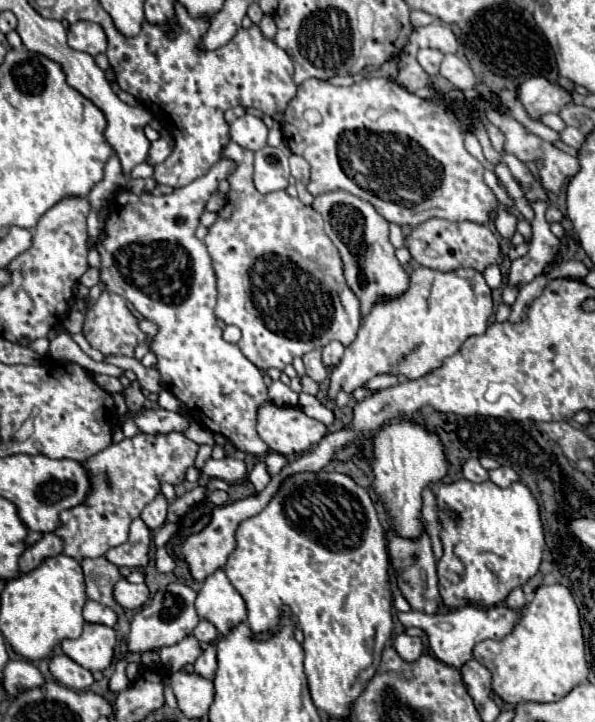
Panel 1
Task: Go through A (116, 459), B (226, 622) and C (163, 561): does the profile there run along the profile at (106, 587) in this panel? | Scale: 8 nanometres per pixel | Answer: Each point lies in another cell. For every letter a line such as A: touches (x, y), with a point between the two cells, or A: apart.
A: touches (92, 557)
B: apart
C: apart

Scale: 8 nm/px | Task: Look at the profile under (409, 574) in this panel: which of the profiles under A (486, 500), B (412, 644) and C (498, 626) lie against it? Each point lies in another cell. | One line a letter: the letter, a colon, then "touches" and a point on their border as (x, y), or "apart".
A: touches (437, 584)
B: apart
C: touches (425, 613)

